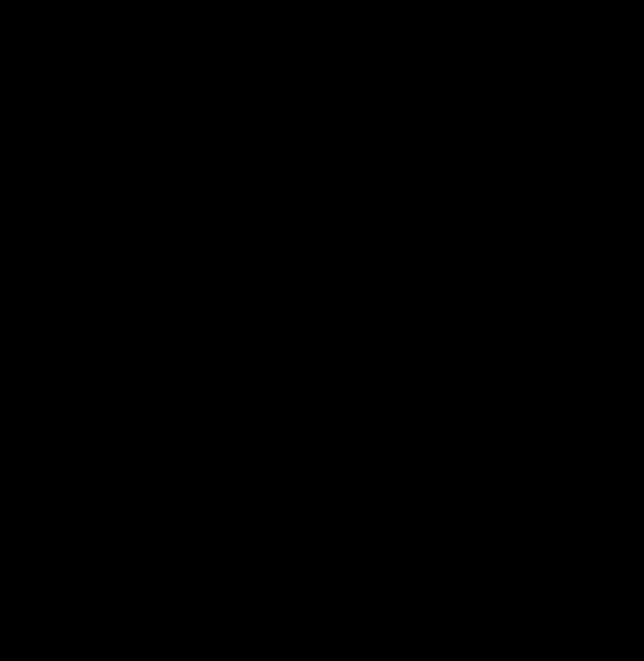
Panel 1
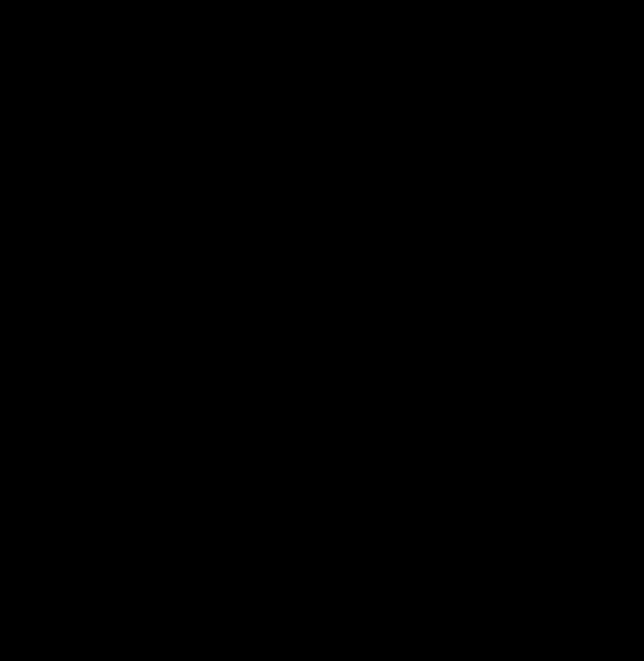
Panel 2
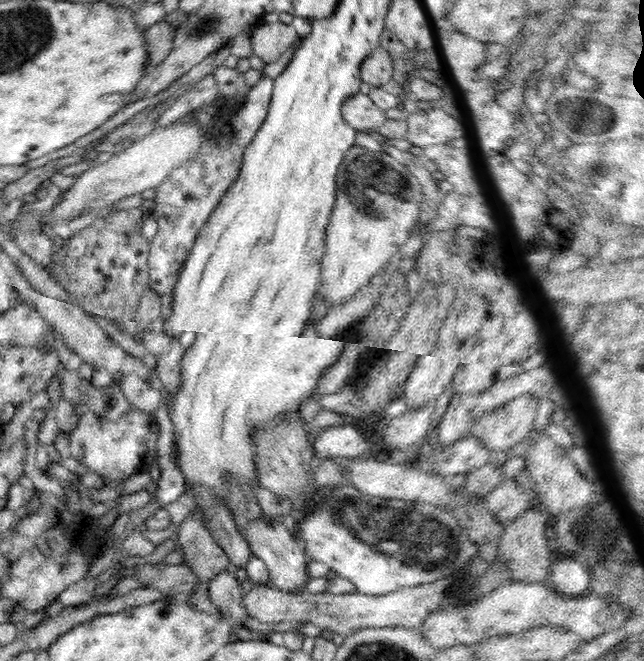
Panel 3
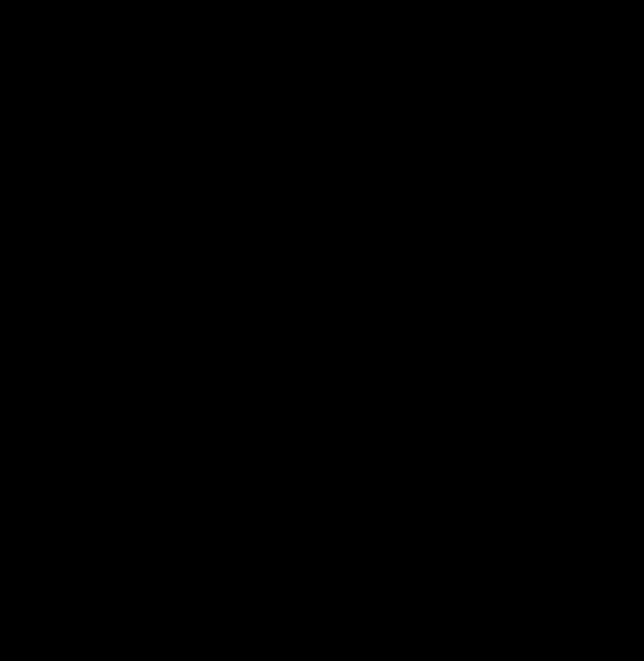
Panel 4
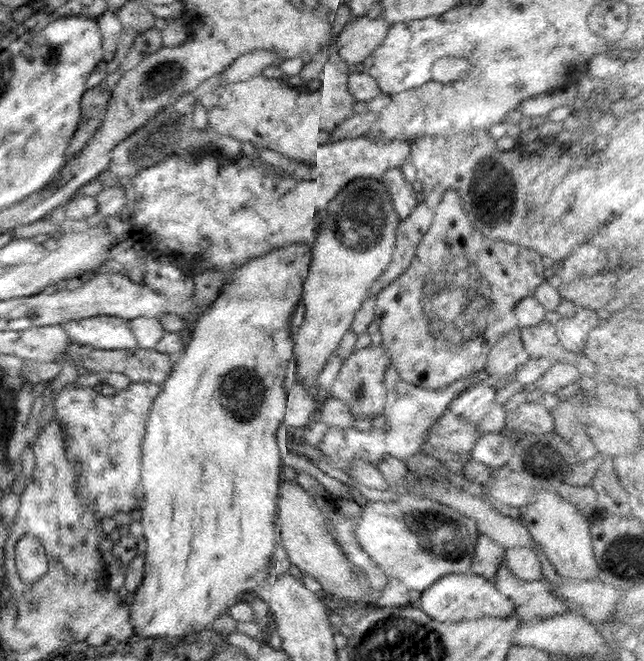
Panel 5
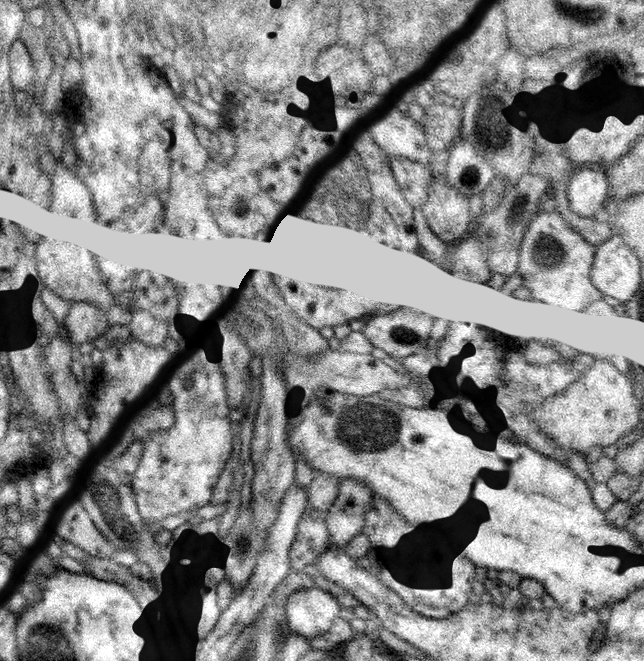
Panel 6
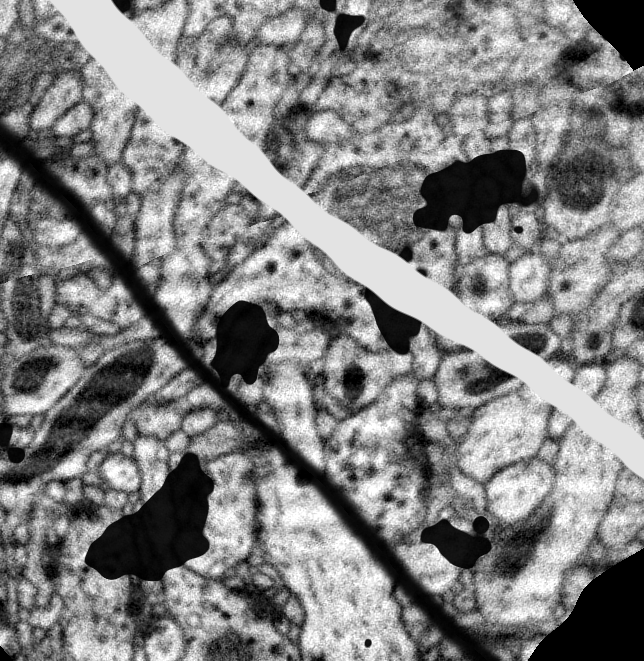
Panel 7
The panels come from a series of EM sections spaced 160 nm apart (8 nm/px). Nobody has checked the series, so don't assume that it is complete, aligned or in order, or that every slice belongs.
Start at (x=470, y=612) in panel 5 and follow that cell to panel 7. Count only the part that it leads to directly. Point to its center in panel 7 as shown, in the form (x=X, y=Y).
(x=516, y=493)

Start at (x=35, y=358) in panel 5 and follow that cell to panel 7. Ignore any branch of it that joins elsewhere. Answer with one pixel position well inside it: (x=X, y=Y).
(x=119, y=472)

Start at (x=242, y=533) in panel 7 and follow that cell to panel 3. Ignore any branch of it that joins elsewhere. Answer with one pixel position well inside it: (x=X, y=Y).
(x=115, y=451)

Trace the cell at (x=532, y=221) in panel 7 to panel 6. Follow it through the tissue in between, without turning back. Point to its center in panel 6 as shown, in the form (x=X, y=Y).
(x=442, y=124)

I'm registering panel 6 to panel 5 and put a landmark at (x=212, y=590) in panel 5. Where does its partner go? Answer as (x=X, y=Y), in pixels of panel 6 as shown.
(x=568, y=518)

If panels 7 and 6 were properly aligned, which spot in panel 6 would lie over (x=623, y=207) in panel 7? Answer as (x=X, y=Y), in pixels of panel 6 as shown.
(x=489, y=28)

